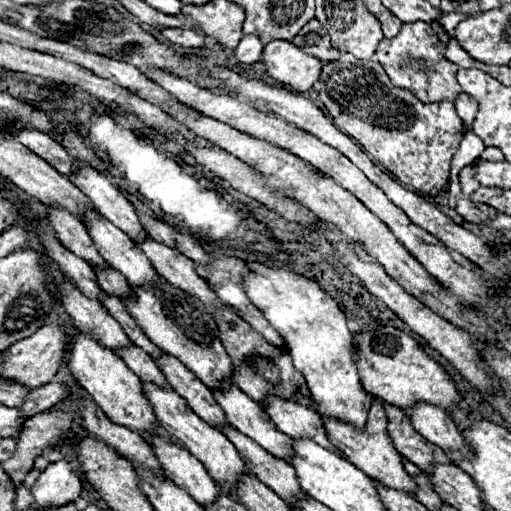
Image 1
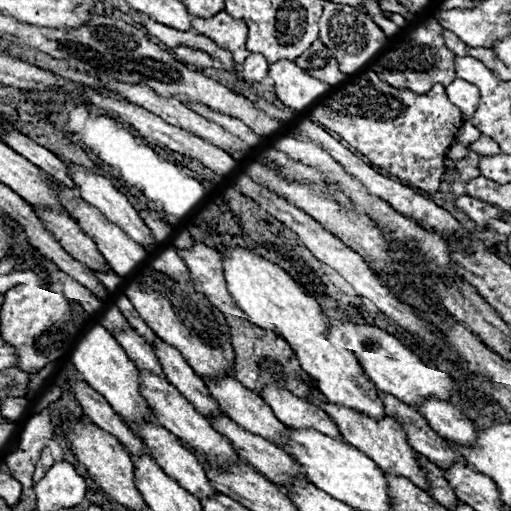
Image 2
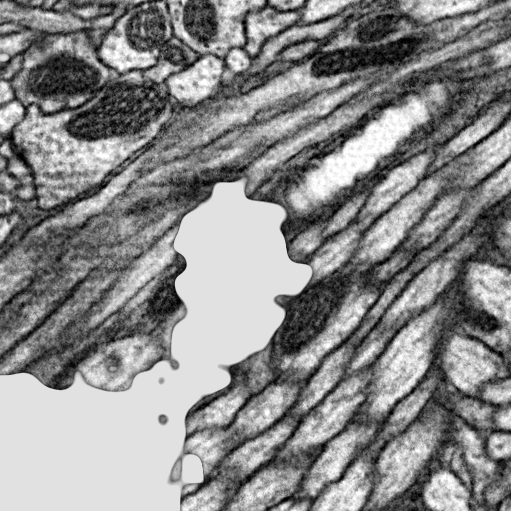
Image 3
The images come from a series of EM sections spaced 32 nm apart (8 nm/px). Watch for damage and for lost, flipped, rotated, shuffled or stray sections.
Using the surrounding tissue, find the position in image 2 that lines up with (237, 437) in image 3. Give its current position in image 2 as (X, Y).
(270, 431)

